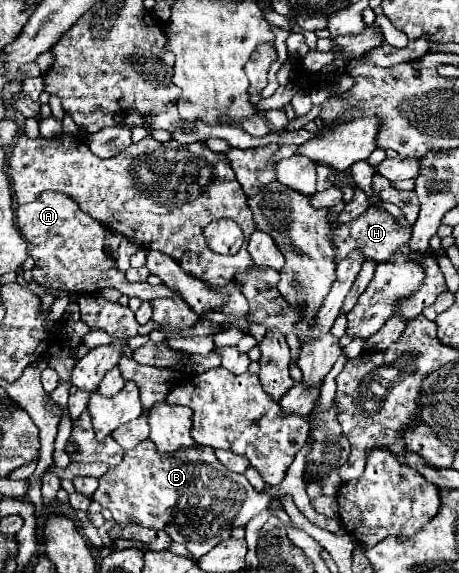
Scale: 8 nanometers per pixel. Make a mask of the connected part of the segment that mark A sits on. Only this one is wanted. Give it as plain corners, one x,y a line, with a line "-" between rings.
54,191
40,193
32,203
26,203
26,205
20,205
18,207
16,221
18,221
20,233
28,241
30,255
36,261
34,271
32,271
34,273
34,281
38,285
42,285
42,287
64,289
64,291
70,291
70,293
76,293
76,295
98,293
100,289
114,287
114,289
120,289
122,295
126,295
126,297
138,297
140,301
150,301
150,299
178,295
178,291
164,287
164,283
160,283
156,287
150,285
150,283
128,283
126,277
124,277
124,273
118,271
116,261
104,249
104,233
106,233
106,229
98,221
94,221
92,217
84,215
84,211
68,195
64,195
64,193
54,193

